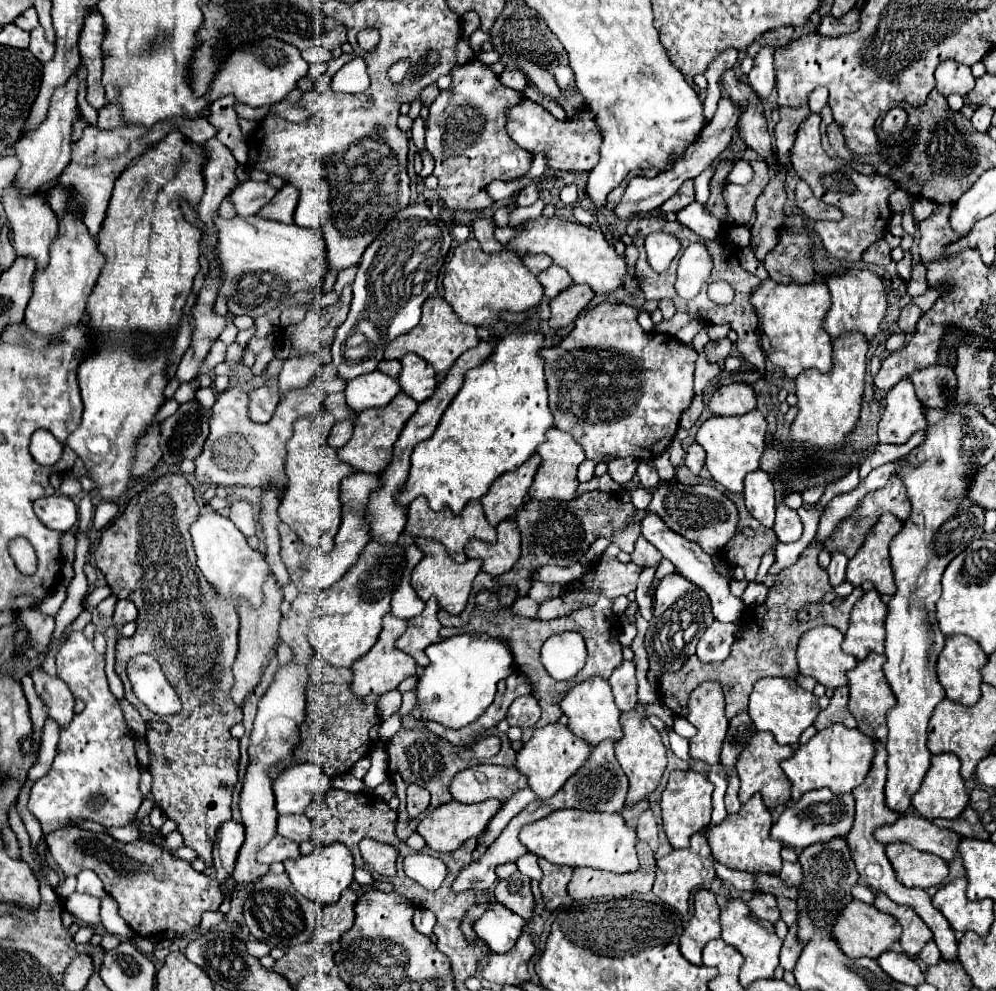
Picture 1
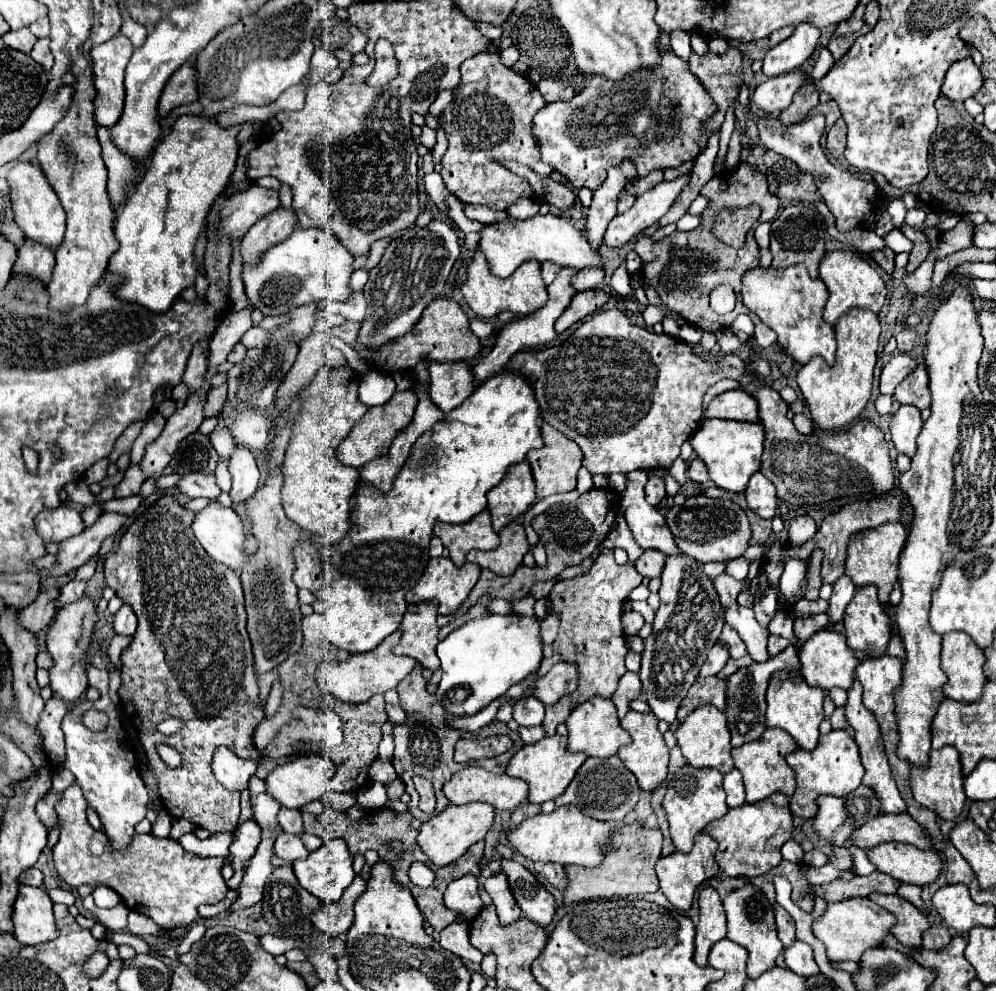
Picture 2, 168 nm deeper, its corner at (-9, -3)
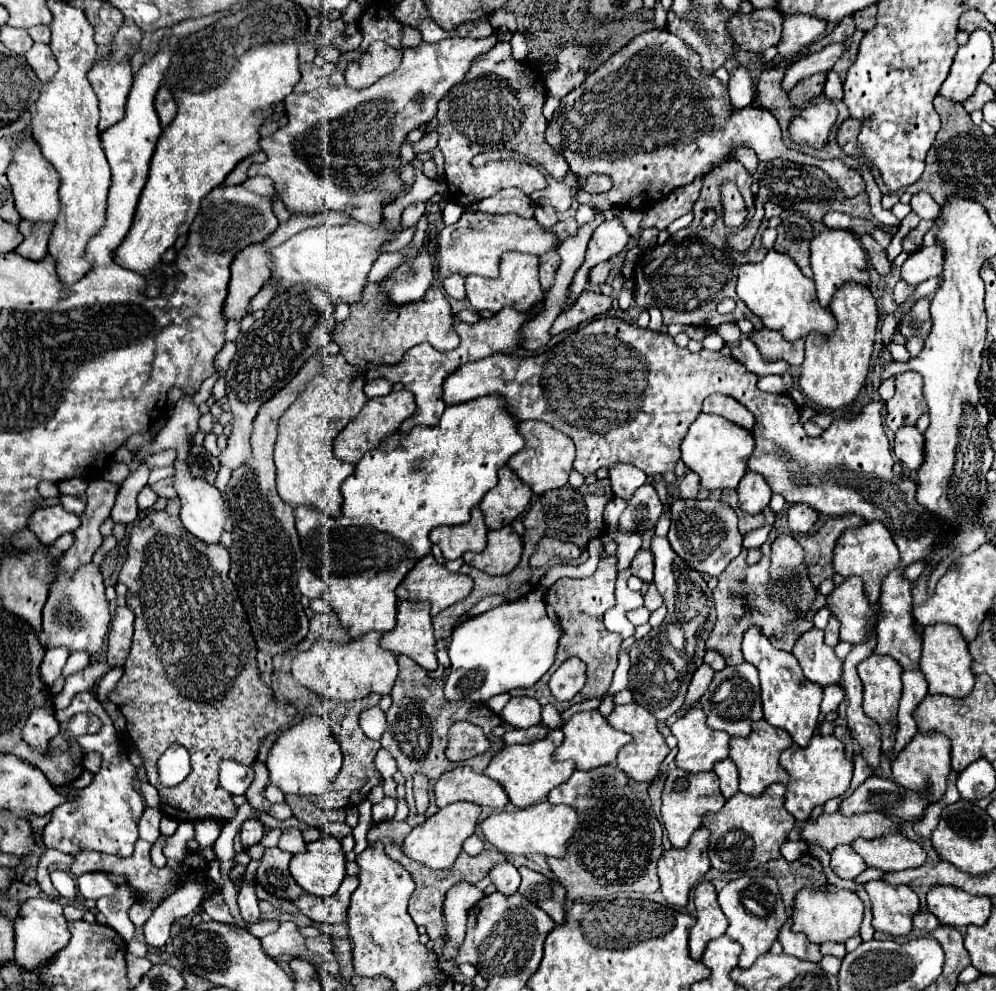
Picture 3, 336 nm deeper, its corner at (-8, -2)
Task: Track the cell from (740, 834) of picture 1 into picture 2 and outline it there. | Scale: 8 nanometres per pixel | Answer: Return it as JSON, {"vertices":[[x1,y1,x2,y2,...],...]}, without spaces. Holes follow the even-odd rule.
{"vertices":[[772,794,756,804,744,802,744,806,730,808,724,818,710,822,704,832,718,842,716,862,728,876,760,876,770,872,782,862,780,848,792,838,792,814,788,808,790,798,784,794]]}

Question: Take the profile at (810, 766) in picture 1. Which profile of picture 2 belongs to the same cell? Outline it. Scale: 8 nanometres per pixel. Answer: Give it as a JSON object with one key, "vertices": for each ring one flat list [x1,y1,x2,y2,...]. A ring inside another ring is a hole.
{"vertices":[[832,730,830,734,820,736,818,746,812,752,806,752,802,748,790,752,786,756,786,762,796,772,796,792,790,800,790,812,800,818,810,818,812,808,816,808,818,796,846,796,862,784,864,776,858,746,854,738,850,738,844,730]]}

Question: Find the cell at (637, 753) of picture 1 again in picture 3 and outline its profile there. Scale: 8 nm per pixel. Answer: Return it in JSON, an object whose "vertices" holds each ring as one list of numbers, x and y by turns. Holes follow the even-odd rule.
{"vertices":[[627,703,627,705,617,705,613,709,613,713,607,717,607,721,609,721,611,727,615,727,619,731,625,731,625,733,629,733,633,737,631,743,621,747,615,765,621,771,625,771,637,783,651,783,651,781,655,781,659,777,659,767,661,767,663,759,669,753,669,747,665,743,663,735,657,731,657,719,645,707,635,705,635,703]]}

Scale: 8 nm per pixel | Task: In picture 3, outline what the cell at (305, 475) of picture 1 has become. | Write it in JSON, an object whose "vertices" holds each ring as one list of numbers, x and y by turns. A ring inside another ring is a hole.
{"vertices":[[341,353,323,357,323,371,307,383,305,391,279,419,279,435,275,443,277,493,289,507,317,509,329,517,341,515,339,487,355,467,333,455,333,441,367,403,363,385,365,379,359,369,349,365]]}

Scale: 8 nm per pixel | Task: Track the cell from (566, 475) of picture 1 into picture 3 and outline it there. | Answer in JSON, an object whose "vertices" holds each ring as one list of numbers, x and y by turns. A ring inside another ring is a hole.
{"vertices":[[521,421,519,433,525,437,525,447,515,457,511,457,509,467,533,489,535,495,543,495,551,489,565,487,575,459,573,441,543,421]]}

